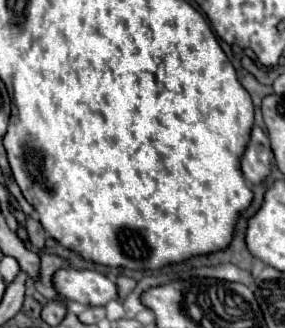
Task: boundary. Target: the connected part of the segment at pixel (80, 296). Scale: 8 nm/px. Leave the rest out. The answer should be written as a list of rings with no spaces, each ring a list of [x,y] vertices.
[[[61,269],[53,277],[55,287],[59,289],[61,297],[67,301],[77,301],[83,305],[103,307],[109,301],[117,299],[117,285],[109,281],[103,273],[91,271],[91,269]]]

